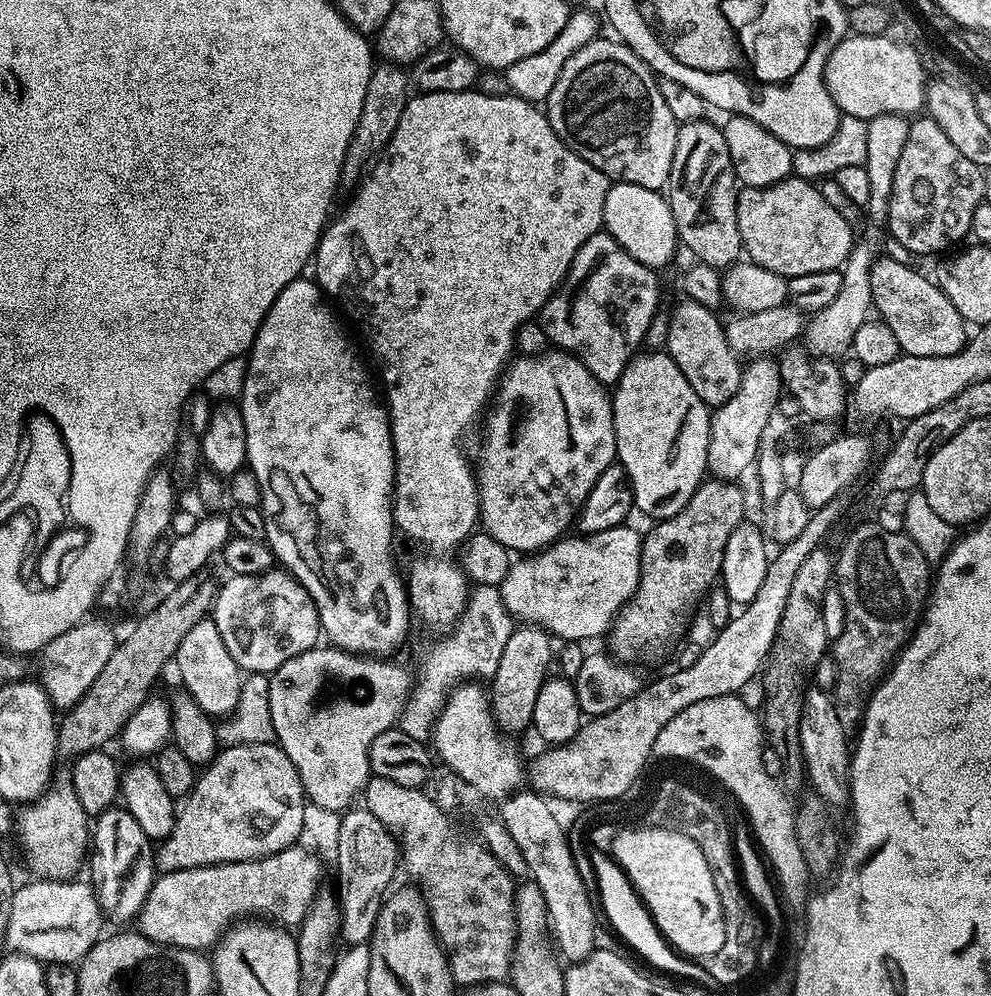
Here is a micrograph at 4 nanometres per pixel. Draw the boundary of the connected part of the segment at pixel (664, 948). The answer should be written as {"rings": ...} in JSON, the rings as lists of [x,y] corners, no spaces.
{"rings":[[[607,851],[592,852],[592,865],[598,878],[598,886],[602,890],[603,915],[608,916],[612,923],[612,928],[637,952],[640,956],[645,956],[656,968],[661,968],[664,972],[677,972],[680,976],[689,976],[692,980],[705,979],[706,973],[699,963],[677,954],[672,945],[668,943],[660,934],[656,923],[652,921],[652,915],[644,907],[643,900],[636,894],[636,889],[628,881],[627,874],[620,869],[619,864]]]}

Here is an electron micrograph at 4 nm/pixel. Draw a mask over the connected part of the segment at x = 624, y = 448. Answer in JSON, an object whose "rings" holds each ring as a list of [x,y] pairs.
{"rings":[[[667,351],[643,352],[633,355],[632,359],[625,364],[620,379],[616,381],[614,391],[611,393],[614,434],[616,435],[616,460],[624,467],[628,480],[632,484],[635,511],[637,513],[645,512],[646,515],[653,516],[651,518],[653,521],[659,522],[678,514],[678,510],[682,510],[682,506],[686,506],[686,502],[690,502],[690,498],[704,483],[708,472],[708,447],[710,446],[710,422],[712,418],[709,405],[705,404],[702,398],[698,398],[698,394],[694,394],[694,386],[690,386],[690,382],[686,382],[682,370],[678,370],[678,366],[669,358]]]}

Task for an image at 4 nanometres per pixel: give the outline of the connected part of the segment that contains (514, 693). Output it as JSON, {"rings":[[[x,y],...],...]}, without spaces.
{"rings":[[[516,626],[506,642],[506,650],[498,662],[498,670],[490,677],[490,711],[494,724],[501,733],[520,732],[531,725],[534,714],[534,698],[549,675],[548,663],[553,663],[554,648],[549,633],[535,626]]]}

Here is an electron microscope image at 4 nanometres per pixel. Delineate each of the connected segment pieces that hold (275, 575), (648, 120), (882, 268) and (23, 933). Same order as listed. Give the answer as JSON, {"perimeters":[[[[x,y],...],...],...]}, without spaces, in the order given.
{"perimeters":[[[[269,570],[259,575],[246,574],[238,576],[229,575],[228,581],[219,585],[215,605],[214,619],[218,632],[222,636],[226,650],[237,666],[248,674],[271,674],[277,672],[290,658],[294,658],[303,652],[309,652],[317,647],[321,639],[320,615],[316,609],[316,603],[310,598],[310,594],[301,586],[296,577],[287,570]]],[[[603,38],[594,39],[586,46],[582,46],[565,62],[562,66],[562,72],[558,74],[558,80],[554,82],[554,90],[550,90],[550,94],[548,95],[546,115],[550,126],[558,134],[558,138],[565,140],[576,153],[582,158],[586,158],[586,162],[590,162],[595,168],[602,170],[613,181],[623,182],[625,184],[637,184],[638,186],[660,190],[667,185],[670,166],[674,162],[674,146],[676,145],[678,121],[674,118],[674,114],[670,114],[670,106],[666,106],[666,98],[662,98],[662,94],[658,90],[658,86],[656,85],[657,77],[654,75],[652,69],[648,65],[643,64],[632,53],[631,48],[627,44],[617,42],[615,39],[612,40],[603,40]]],[[[885,254],[871,261],[868,281],[872,291],[872,303],[879,319],[890,326],[898,338],[901,353],[918,356],[954,355],[965,347],[964,328],[966,321],[940,289],[937,281],[927,280],[920,272],[915,272],[912,264],[903,264]]],[[[32,880],[13,891],[7,932],[2,937],[6,952],[34,957],[42,964],[76,964],[101,939],[104,914],[95,888],[87,881]]]]}

